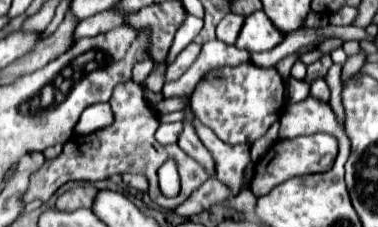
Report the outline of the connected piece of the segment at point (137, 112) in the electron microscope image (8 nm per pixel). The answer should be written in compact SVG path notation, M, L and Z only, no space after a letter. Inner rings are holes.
M120 83L114 89L114 95L110 99L110 107L114 113L114 123L90 133L90 135L74 135L74 139L70 139L62 153L54 159L46 159L44 165L32 173L28 189L24 193L24 203L30 203L34 199L40 199L42 203L46 203L64 183L68 181L100 181L104 177L112 177L112 175L124 175L124 173L142 173L148 177L150 181L150 197L154 203L158 203L164 209L176 209L178 205L182 205L186 201L186 197L196 191L206 179L210 179L212 175L204 169L204 165L192 161L192 157L188 157L178 143L172 145L160 145L154 139L154 133L160 125L158 117L154 117L146 105L146 101L142 99L142 87L136 83ZM168 157L178 161L178 171L180 171L180 181L182 181L182 189L176 197L168 199L160 193L158 189L158 167L162 165L162 161L166 161Z

